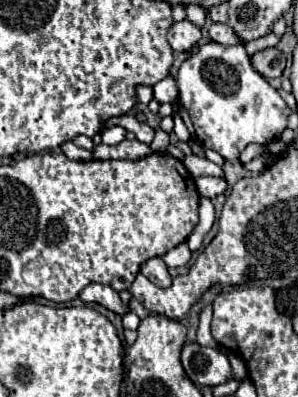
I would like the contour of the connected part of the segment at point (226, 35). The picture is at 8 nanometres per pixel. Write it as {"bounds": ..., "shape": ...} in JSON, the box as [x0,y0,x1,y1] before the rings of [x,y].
{"bounds":[209,23,241,45],"shape":[[[213,23],[211,29],[209,29],[209,37],[221,45],[237,45],[241,43],[241,39],[237,37],[237,33],[225,25],[225,23]]]}

